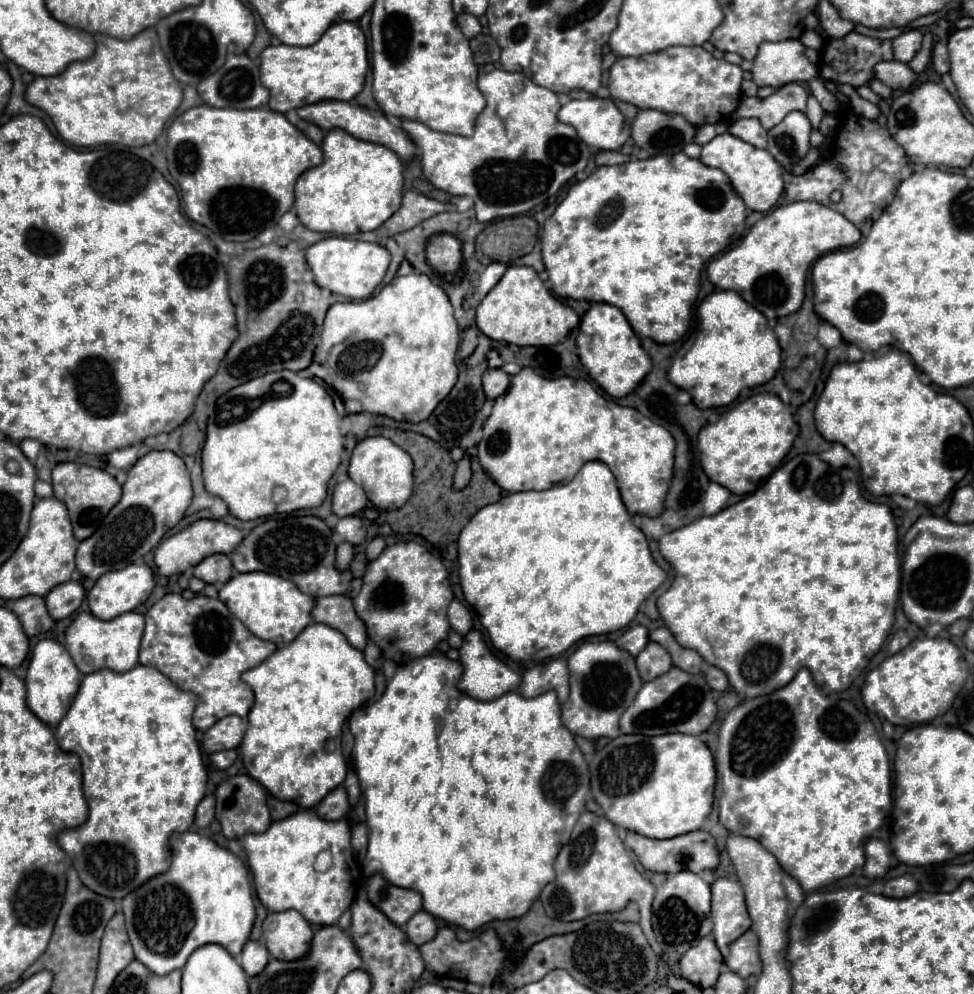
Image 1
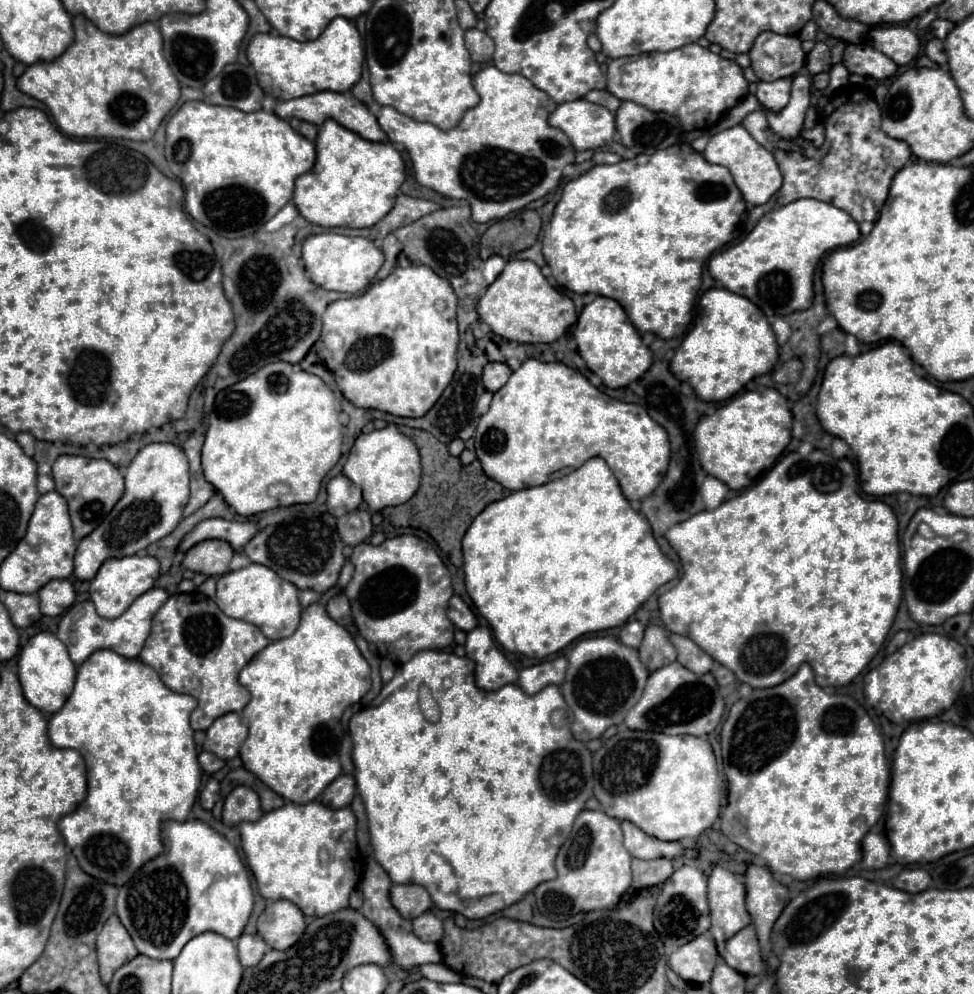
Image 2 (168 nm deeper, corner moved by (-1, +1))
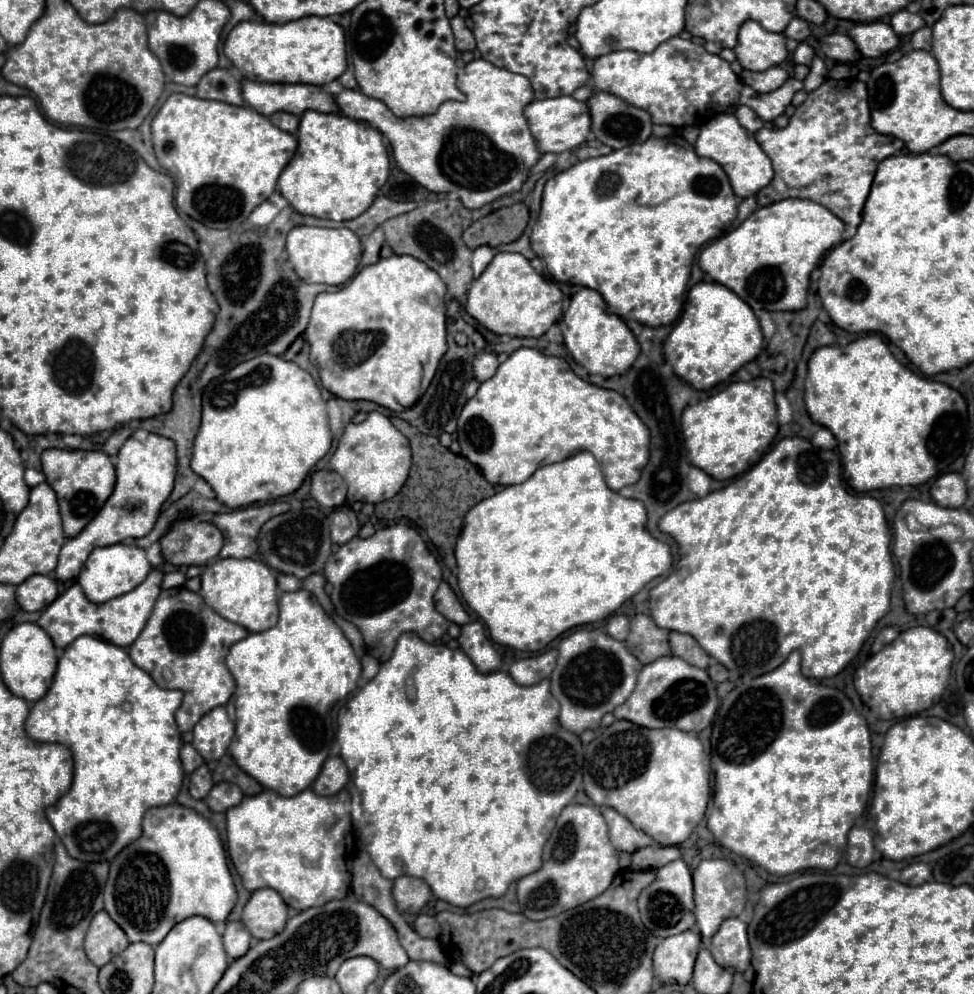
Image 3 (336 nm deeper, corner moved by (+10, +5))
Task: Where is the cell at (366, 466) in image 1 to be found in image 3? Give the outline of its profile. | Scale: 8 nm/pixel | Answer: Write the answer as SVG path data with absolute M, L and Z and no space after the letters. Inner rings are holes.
M371 411L363 423L349 423L335 453L329 459L327 469L337 471L347 483L347 501L355 503L381 503L399 493L407 481L411 467L411 449L403 433L383 415Z

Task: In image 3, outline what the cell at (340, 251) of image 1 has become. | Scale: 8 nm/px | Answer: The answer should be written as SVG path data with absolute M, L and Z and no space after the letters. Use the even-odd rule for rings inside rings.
M293 227L287 235L287 255L295 273L305 283L343 285L357 271L361 259L361 241L351 229L325 229L325 227Z

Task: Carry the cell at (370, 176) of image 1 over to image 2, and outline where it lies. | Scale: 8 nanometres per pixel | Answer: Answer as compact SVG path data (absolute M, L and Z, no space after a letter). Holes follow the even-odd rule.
M328 119L316 137L316 165L296 179L292 203L314 225L364 229L390 213L404 177L404 161L392 143L366 141Z

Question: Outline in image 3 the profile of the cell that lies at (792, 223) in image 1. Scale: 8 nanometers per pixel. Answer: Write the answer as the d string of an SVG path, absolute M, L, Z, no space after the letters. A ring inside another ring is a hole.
M785 199L767 207L759 207L735 231L711 241L699 255L699 267L713 281L735 291L753 311L801 311L807 305L809 275L821 257L843 241L845 223L829 209L807 199Z

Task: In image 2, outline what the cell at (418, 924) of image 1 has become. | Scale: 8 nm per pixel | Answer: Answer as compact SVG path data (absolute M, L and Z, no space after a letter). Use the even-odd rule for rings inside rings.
M426 911L420 917L412 921L412 931L422 939L422 941L434 941L438 943L442 937L442 921L432 913Z

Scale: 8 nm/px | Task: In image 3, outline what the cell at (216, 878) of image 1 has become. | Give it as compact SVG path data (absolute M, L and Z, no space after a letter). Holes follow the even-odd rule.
M179 803L151 807L145 813L141 837L117 853L117 857L111 861L109 879L105 883L105 911L117 925L121 925L131 943L143 941L157 945L177 921L191 915L203 915L211 921L225 921L235 901L237 893L217 829L197 811Z

